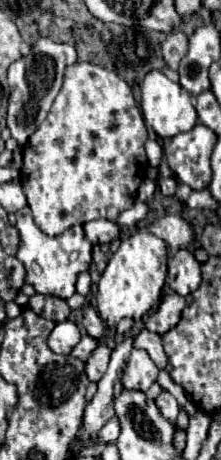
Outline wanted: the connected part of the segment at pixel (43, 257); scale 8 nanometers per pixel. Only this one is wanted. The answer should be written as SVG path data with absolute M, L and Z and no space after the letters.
M22 207L16 211L16 229L20 233L20 251L18 251L18 259L22 261L22 265L26 267L26 283L34 285L34 289L38 293L44 295L54 295L60 299L68 299L70 295L76 293L76 277L80 271L88 271L90 261L92 261L92 245L84 235L82 225L74 225L70 227L66 233L58 235L58 237L48 237L46 233L42 233L30 213L30 207Z

